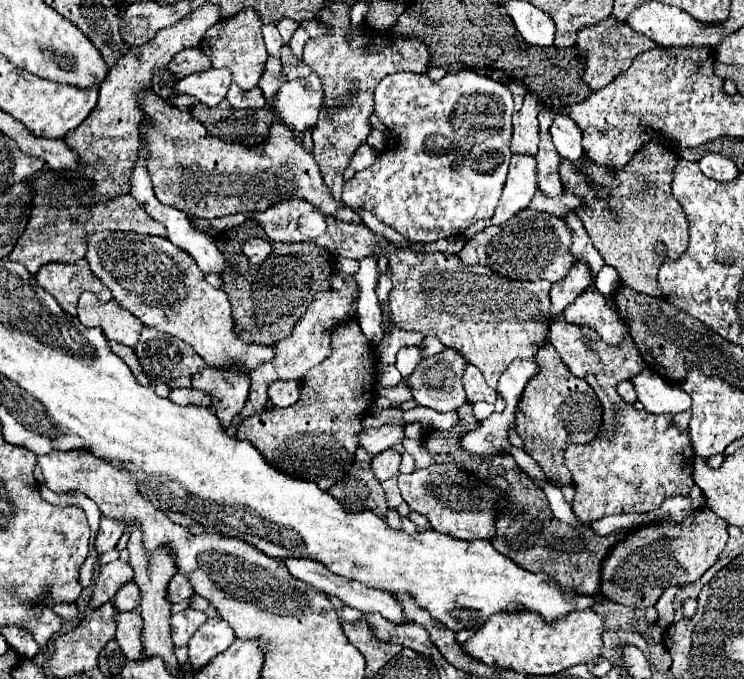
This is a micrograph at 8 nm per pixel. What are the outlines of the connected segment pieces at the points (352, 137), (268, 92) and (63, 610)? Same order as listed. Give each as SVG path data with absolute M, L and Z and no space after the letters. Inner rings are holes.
M328 2L316 16L322 24L326 24L328 32L310 38L304 48L304 62L320 76L322 86L324 86L324 100L318 116L318 124L314 126L312 138L314 138L314 160L318 162L324 182L330 186L334 198L342 196L342 184L344 184L344 170L350 166L350 160L360 144L366 142L372 126L370 126L370 116L374 114L374 88L386 74L394 72L414 72L414 74L426 74L430 70L430 48L422 44L422 40L414 38L404 38L404 36L390 36L388 30L376 30L370 26L364 26L362 32L356 36L348 36L352 30L350 22L350 6L348 4L332 4Z
M268 56L266 60L266 68L264 68L264 74L262 74L262 80L260 80L260 88L268 100L268 104L272 104L272 96L278 92L280 88L280 60L274 60L272 56Z
M46 594L46 598L44 598L44 602L46 602L49 606L52 606L52 608L54 608L54 612L66 621L75 620L79 614L78 607L75 603L53 604L48 594Z

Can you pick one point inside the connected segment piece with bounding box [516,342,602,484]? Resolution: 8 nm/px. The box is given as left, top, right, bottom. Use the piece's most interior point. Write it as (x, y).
(557, 408)

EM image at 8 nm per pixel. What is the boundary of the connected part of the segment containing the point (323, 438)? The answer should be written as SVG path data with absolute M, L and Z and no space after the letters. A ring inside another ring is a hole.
M356 320L338 328L330 346L330 356L304 376L302 396L296 404L288 408L272 406L268 412L244 420L236 430L236 436L250 440L274 468L316 482L326 492L354 464L354 452L360 446L358 432L364 428L362 418L374 397L377 364L376 350Z

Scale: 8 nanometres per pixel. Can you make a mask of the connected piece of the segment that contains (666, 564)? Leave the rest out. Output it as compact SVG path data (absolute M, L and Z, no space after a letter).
M698 508L682 522L658 524L658 528L638 528L626 540L618 542L604 560L600 592L624 606L652 606L668 586L696 582L716 564L726 542L728 524L710 508Z

